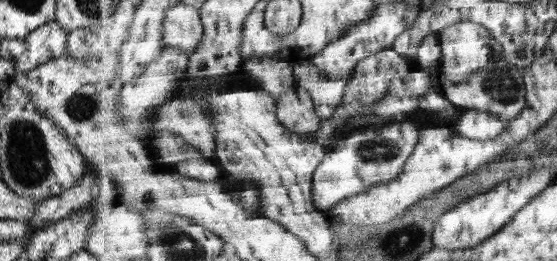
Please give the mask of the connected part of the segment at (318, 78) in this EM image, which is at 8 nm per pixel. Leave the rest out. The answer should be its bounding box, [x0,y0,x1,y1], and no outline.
[294,63,349,120]

